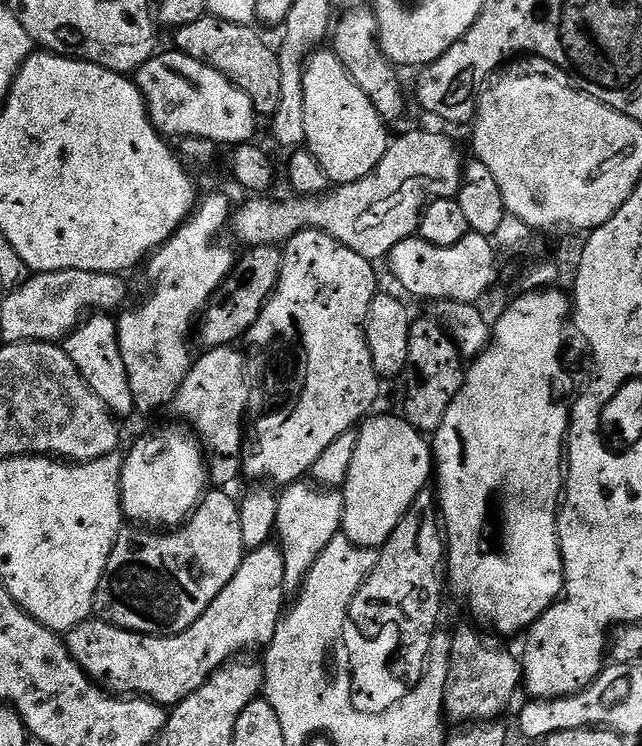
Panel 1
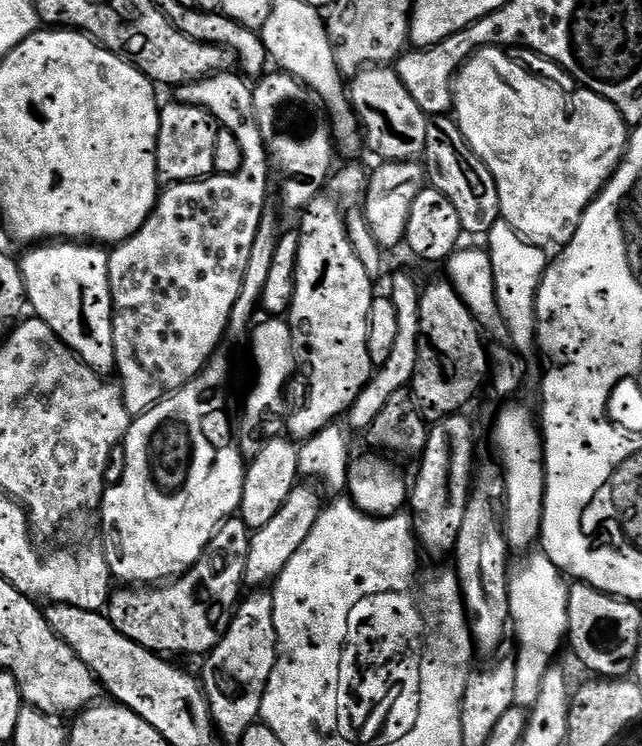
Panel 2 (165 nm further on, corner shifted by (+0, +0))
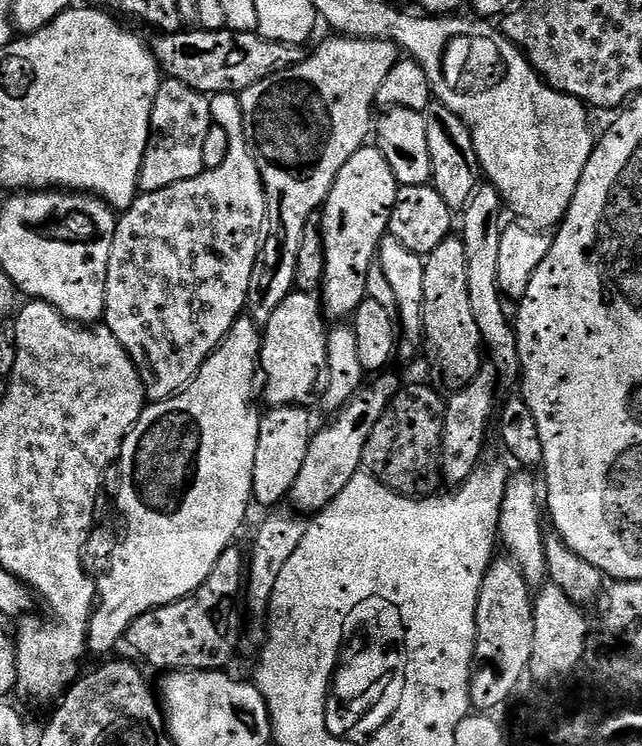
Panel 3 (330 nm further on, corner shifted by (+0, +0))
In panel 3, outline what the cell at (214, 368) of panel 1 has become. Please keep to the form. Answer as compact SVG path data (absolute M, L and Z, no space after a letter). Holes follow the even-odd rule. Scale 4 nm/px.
M293 290L288 293L281 304L273 310L270 318L266 321L262 328L262 343L260 345L260 371L262 373L262 400L269 409L281 408L282 406L290 406L291 404L298 404L301 406L313 406L312 404L319 405L324 399L326 390L328 389L328 363L326 362L326 342L328 341L329 325L326 321L326 313L322 307L322 300L319 295L311 292L301 292Z

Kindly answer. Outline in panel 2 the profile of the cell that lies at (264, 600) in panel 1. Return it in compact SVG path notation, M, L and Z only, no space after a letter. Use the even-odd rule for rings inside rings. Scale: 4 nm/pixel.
M297 483L290 498L282 502L282 510L278 510L278 514L274 514L274 518L270 518L266 526L257 528L251 533L250 554L246 554L246 570L244 571L244 584L249 589L260 590L271 585L276 577L282 574L286 562L290 562L290 558L298 554L298 546L302 546L306 538L310 538L310 530L314 530L320 517L322 503L320 504L319 494L308 484L311 483Z

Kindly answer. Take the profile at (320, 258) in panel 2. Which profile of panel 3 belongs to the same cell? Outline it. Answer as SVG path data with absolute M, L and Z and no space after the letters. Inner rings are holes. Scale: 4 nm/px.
M375 146L360 148L338 170L334 186L324 200L322 231L324 233L324 282L322 307L329 317L351 317L366 299L366 278L377 259L380 243L389 235L388 223L394 210L396 189L394 170Z

